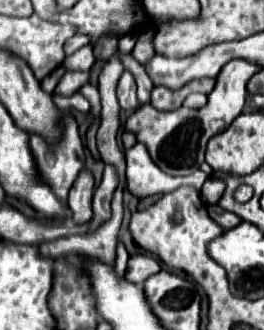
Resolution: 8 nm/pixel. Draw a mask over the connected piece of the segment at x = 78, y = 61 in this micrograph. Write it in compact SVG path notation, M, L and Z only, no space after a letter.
M83 46L75 54L67 56L65 62L63 62L63 66L67 70L89 70L93 66L93 62L95 62L95 58L93 58L91 46Z

